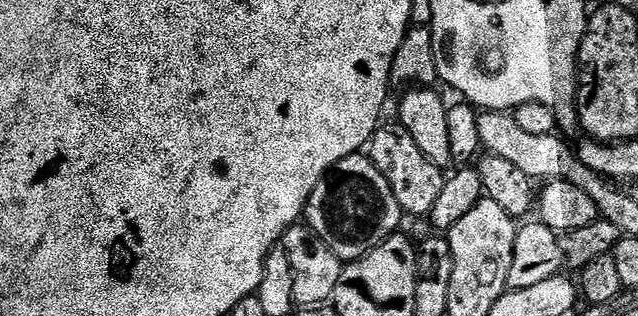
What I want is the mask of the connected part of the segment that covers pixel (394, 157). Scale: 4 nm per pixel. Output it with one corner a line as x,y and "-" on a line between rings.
400,123
380,124
379,128
375,130
375,134
371,136
369,156
377,167
377,171
381,171
381,175
385,175
385,183
389,183
389,187
393,190
393,195
403,208
404,214
408,218
426,218
431,212
433,203
437,203
437,198
441,196
445,173
421,151
405,126

